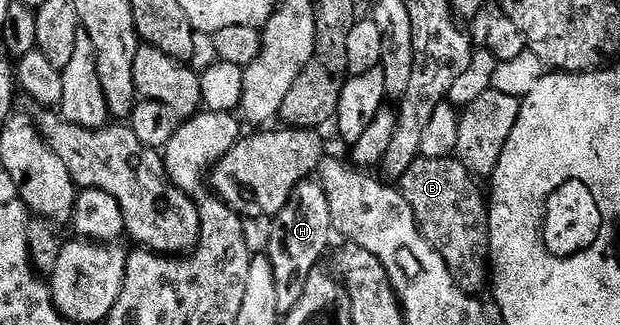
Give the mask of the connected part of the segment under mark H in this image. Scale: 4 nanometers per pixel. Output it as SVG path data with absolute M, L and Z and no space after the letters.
M320 180L300 181L287 199L283 211L272 218L273 230L269 233L267 256L275 271L277 304L292 307L299 303L307 279L318 272L321 256L329 249L329 237L334 236L331 207L327 204L325 188Z

